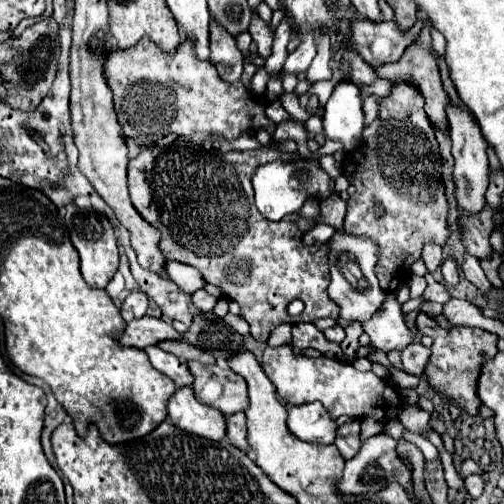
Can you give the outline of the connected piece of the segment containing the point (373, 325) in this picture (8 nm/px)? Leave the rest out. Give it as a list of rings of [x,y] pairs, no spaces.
[[[393,295],[387,297],[383,309],[371,321],[363,321],[363,331],[369,335],[371,345],[383,353],[403,351],[415,339]]]

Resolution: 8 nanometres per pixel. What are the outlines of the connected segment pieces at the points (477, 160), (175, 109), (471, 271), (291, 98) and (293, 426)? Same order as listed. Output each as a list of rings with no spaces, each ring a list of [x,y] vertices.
[[[449,105],[447,109],[447,117],[449,117],[449,131],[451,131],[451,141],[453,141],[453,157],[455,157],[455,167],[453,167],[453,177],[455,177],[455,197],[459,203],[459,209],[463,209],[461,213],[465,217],[471,217],[475,213],[481,213],[485,207],[485,191],[489,187],[489,161],[487,161],[487,141],[481,135],[479,125],[475,123],[475,119],[461,111],[455,105]]]
[[[147,37],[129,49],[113,49],[105,63],[105,77],[113,91],[113,107],[121,133],[139,147],[155,145],[167,135],[217,133],[225,139],[237,139],[245,133],[257,133],[259,129],[273,135],[277,127],[277,123],[265,115],[267,101],[249,93],[241,81],[223,81],[211,61],[195,55],[195,41],[191,39],[185,39],[171,53],[161,51]]]
[[[465,255],[465,261],[463,261],[461,267],[463,267],[465,277],[467,277],[483,295],[487,295],[487,293],[491,291],[491,283],[489,283],[489,279],[485,277],[485,273],[483,273],[483,269],[481,269],[481,265],[479,265],[479,261],[477,261],[475,257]]]
[[[293,91],[293,93],[283,93],[281,97],[281,105],[285,107],[285,111],[291,115],[291,117],[295,117],[295,119],[299,119],[299,121],[305,121],[305,119],[309,119],[309,111],[305,109],[305,107],[301,107],[301,101],[299,101],[299,95]]]
[[[319,401],[289,407],[287,425],[295,437],[309,443],[331,445],[337,437],[337,423],[331,419],[327,409]]]

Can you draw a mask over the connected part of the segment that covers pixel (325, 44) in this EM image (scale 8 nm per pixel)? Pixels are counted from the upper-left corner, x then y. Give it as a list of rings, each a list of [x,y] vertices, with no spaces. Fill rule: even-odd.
[[[319,29],[317,33],[317,55],[307,69],[307,79],[315,83],[317,79],[331,79],[331,31],[329,29]]]

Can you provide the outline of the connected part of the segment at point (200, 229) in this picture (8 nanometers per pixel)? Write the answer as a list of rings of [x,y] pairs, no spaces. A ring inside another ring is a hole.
[[[271,141],[271,145],[267,145],[267,147],[261,147],[261,149],[253,149],[253,151],[239,151],[239,153],[221,153],[221,151],[209,151],[209,153],[205,153],[203,149],[197,149],[197,147],[193,147],[191,149],[191,153],[175,153],[175,151],[161,151],[161,149],[145,149],[145,151],[141,151],[139,153],[139,157],[135,157],[131,163],[129,163],[129,193],[131,193],[131,201],[133,201],[133,205],[135,205],[135,209],[141,213],[141,217],[147,221],[147,223],[151,223],[153,227],[157,227],[159,231],[161,231],[161,251],[163,251],[163,255],[169,259],[169,261],[179,261],[179,263],[185,263],[185,265],[191,265],[191,267],[195,267],[195,269],[199,269],[201,271],[201,275],[203,275],[203,279],[207,281],[207,283],[213,283],[213,285],[217,285],[229,299],[233,299],[233,301],[237,301],[239,303],[239,307],[241,307],[241,317],[249,323],[249,327],[251,327],[251,337],[255,339],[255,341],[267,341],[267,337],[269,337],[269,333],[277,327],[277,325],[281,325],[281,323],[303,323],[303,321],[315,321],[315,319],[321,319],[321,317],[331,317],[331,319],[339,319],[339,307],[329,299],[329,295],[327,295],[327,287],[329,287],[329,281],[331,281],[331,277],[329,277],[329,265],[327,265],[327,247],[325,245],[321,245],[321,247],[317,247],[317,245],[311,245],[311,247],[307,247],[305,243],[303,243],[303,231],[297,227],[297,219],[299,217],[303,217],[303,219],[315,219],[317,215],[319,215],[319,201],[315,199],[315,197],[307,197],[307,201],[305,201],[305,205],[303,205],[303,213],[299,213],[299,215],[291,215],[291,217],[283,217],[281,221],[267,221],[259,211],[257,211],[257,207],[255,207],[255,201],[253,201],[253,187],[251,187],[251,179],[253,179],[253,173],[255,173],[255,169],[257,167],[261,167],[261,165],[265,165],[265,163],[269,163],[269,161],[277,161],[277,159],[281,159],[281,161],[295,161],[295,155],[291,155],[291,153],[281,153],[281,151],[277,151],[275,149],[275,143],[277,141]],[[295,299],[301,299],[303,303],[305,303],[305,309],[303,309],[303,313],[299,315],[299,317],[291,317],[289,313],[287,313],[287,305],[291,303],[291,301],[295,301]]]

